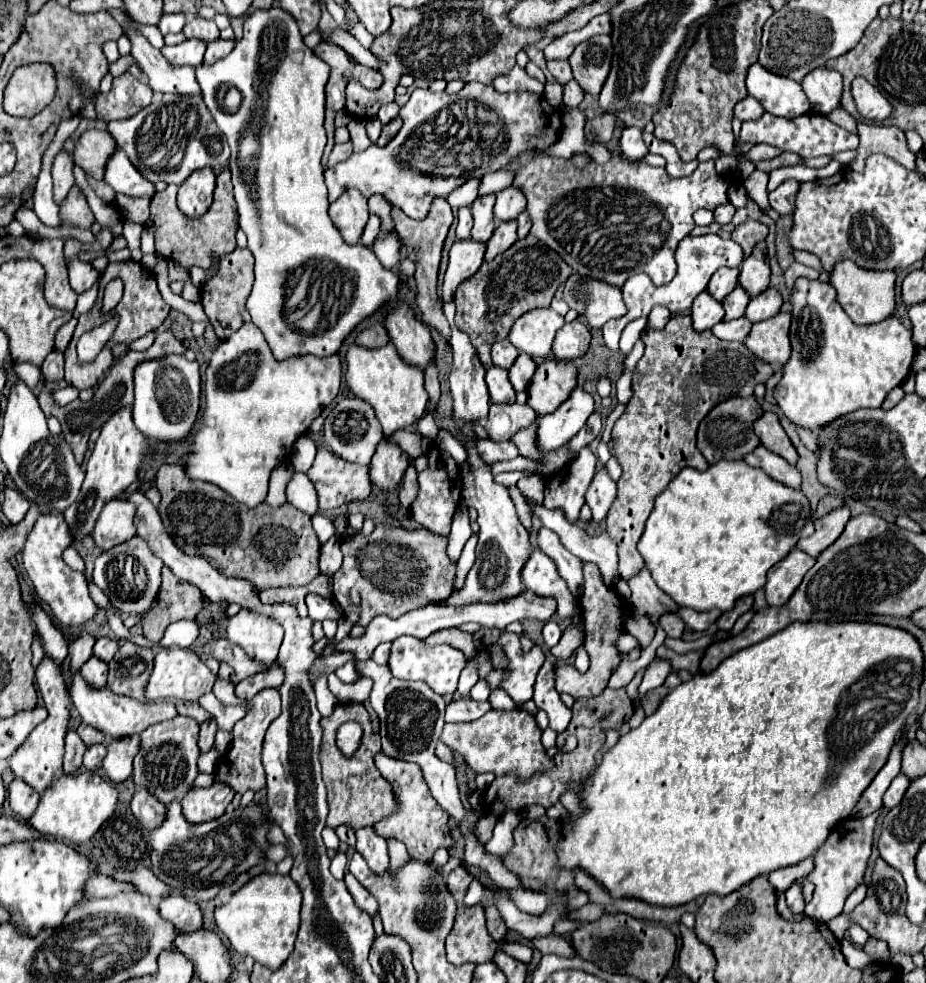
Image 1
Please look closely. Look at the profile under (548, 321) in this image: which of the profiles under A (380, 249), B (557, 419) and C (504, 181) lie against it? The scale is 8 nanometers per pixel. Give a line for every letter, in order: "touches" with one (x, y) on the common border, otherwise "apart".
A: apart
B: apart
C: apart

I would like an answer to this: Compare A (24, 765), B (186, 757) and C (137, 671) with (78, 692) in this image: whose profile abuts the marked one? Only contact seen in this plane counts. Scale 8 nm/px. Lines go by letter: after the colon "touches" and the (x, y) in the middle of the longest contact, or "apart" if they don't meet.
A: touches (67, 693)
B: touches (158, 722)
C: touches (124, 695)

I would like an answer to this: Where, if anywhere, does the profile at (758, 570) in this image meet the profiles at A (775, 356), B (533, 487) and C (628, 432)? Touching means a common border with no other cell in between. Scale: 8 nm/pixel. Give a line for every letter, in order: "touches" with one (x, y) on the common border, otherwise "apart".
A: apart
B: apart
C: touches (654, 504)

